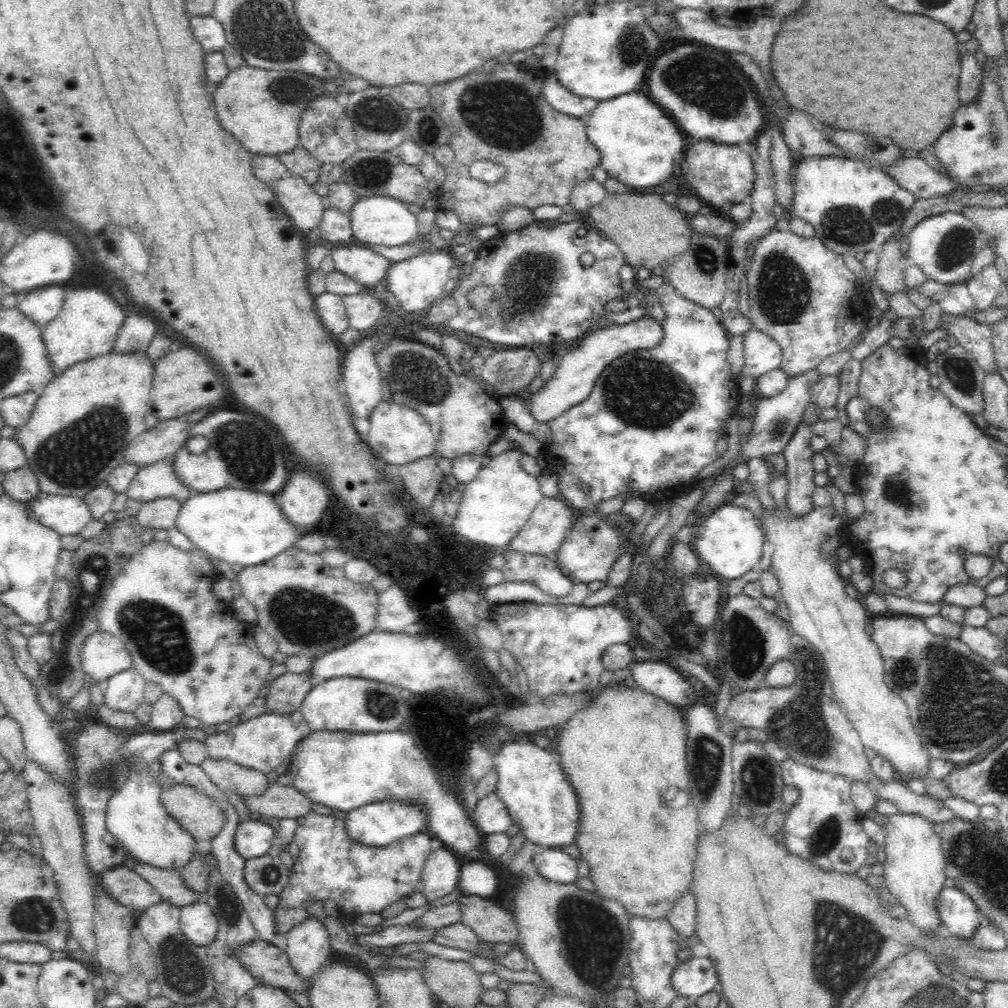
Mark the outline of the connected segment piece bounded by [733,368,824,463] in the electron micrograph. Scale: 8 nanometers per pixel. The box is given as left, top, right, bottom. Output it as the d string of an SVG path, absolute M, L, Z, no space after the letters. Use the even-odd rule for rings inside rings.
M812 368L804 374L790 376L787 380L786 388L780 391L776 396L770 398L755 397L755 411L752 412L753 427L749 432L749 439L742 445L742 456L736 457L734 463L745 463L747 458L761 458L764 455L775 456L782 453L786 442L794 434L798 422L804 416L804 410L811 402L811 390L824 374L819 373L817 368Z

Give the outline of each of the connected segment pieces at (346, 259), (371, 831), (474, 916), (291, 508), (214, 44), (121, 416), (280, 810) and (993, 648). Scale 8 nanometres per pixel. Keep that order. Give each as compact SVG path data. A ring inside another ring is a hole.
M341 244L329 250L329 253L333 258L335 271L357 280L366 288L372 288L378 282L383 284L392 264L384 256L362 244L350 244L350 246Z
M385 800L365 804L360 808L351 810L344 819L346 835L366 846L388 846L405 836L412 836L426 829L426 815L416 805L402 803L402 801Z
M476 895L461 896L454 903L460 905L460 921L472 929L480 941L519 944L518 927L512 913Z
M298 468L278 494L282 514L297 530L314 530L330 502L331 490L321 476Z
M211 15L190 17L188 26L205 53L222 51L227 43L222 24Z
M136 351L135 353L126 353L125 355L112 352L106 353L105 355L73 364L66 370L63 370L60 374L54 376L53 379L45 385L41 396L36 399L36 402L34 402L28 422L26 422L26 424L22 424L20 428L16 428L16 432L11 437L14 441L16 441L18 447L24 451L26 466L29 466L33 475L36 476L39 484L39 490L45 494L54 494L56 496L76 496L77 498L83 498L86 494L88 494L88 492L94 490L96 486L106 482L108 476L110 476L110 474L118 468L118 466L125 463L124 451L128 448L128 445L146 431L145 416L148 414L147 406L150 398L153 378L154 363L148 359L146 351Z
M269 783L258 796L240 796L252 816L272 818L298 818L312 808L312 801L292 784Z
M964 626L959 639L972 651L989 661L997 662L1005 641L992 634L985 626Z

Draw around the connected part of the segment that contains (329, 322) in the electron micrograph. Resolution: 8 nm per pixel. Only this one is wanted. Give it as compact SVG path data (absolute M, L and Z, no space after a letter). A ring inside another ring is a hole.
M328 291L319 294L315 297L315 311L334 336L342 334L349 327L349 316L340 295Z

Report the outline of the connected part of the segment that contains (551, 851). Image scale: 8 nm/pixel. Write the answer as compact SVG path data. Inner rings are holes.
M545 848L542 852L534 854L532 863L537 872L548 881L560 884L574 883L578 876L577 859L557 848Z

